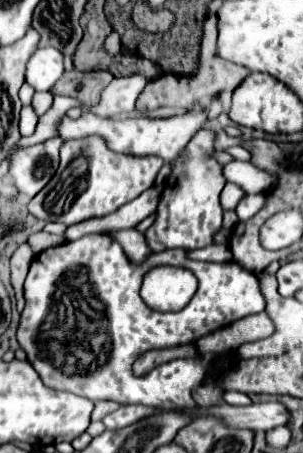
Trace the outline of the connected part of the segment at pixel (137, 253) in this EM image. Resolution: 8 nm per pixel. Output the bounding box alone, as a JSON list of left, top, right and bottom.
[109,230,151,262]

